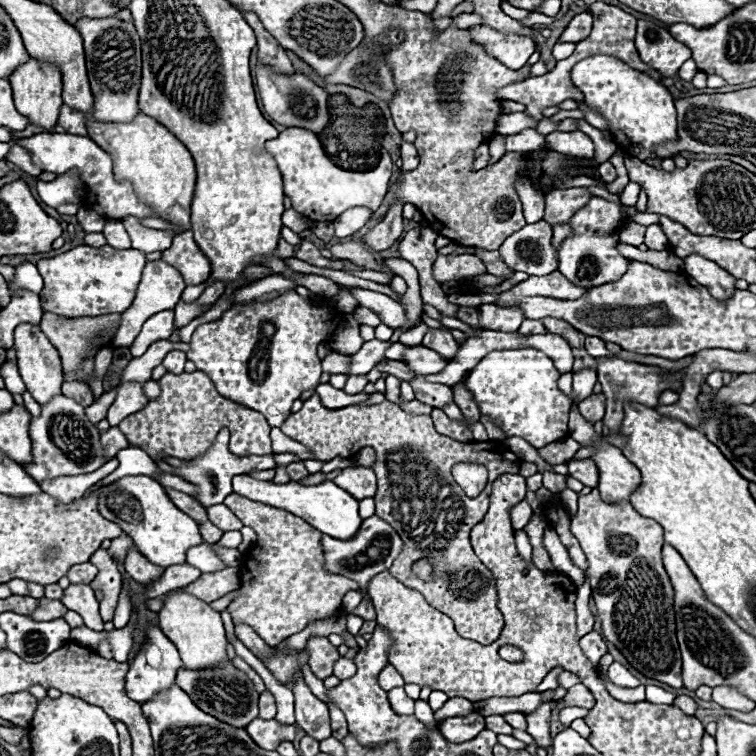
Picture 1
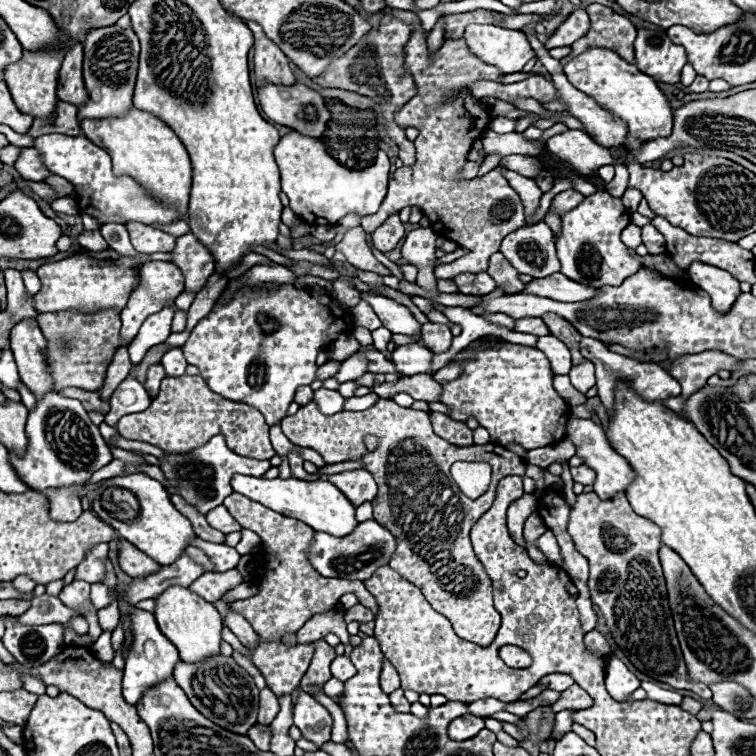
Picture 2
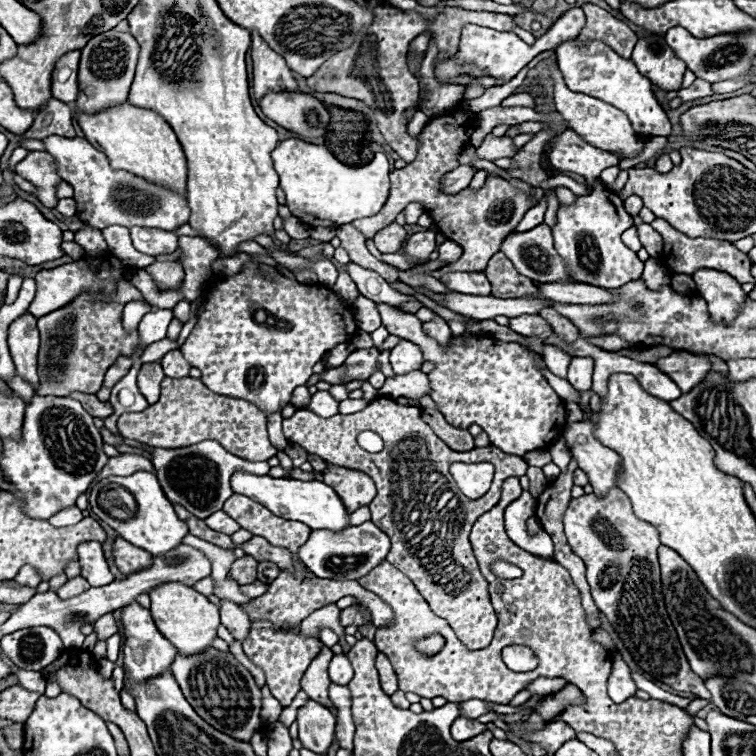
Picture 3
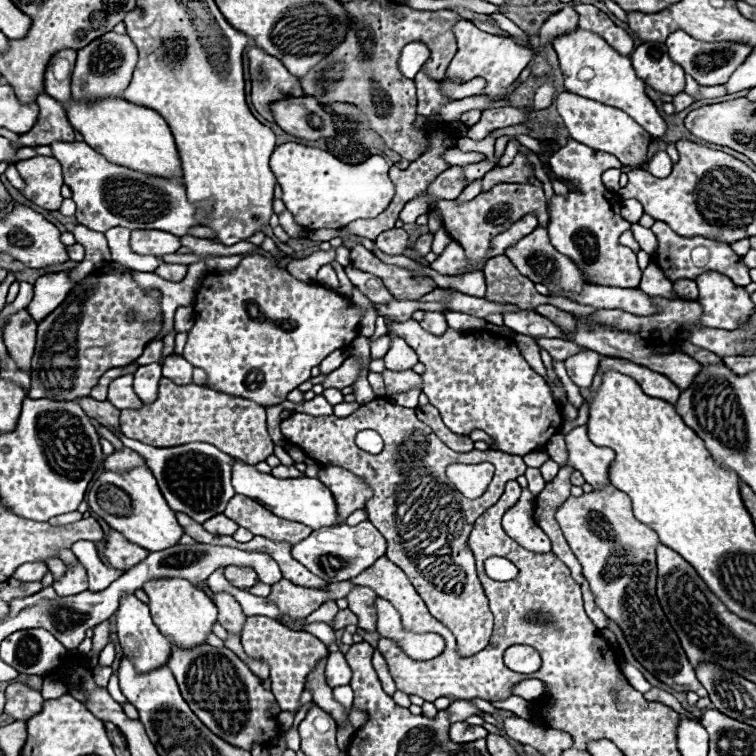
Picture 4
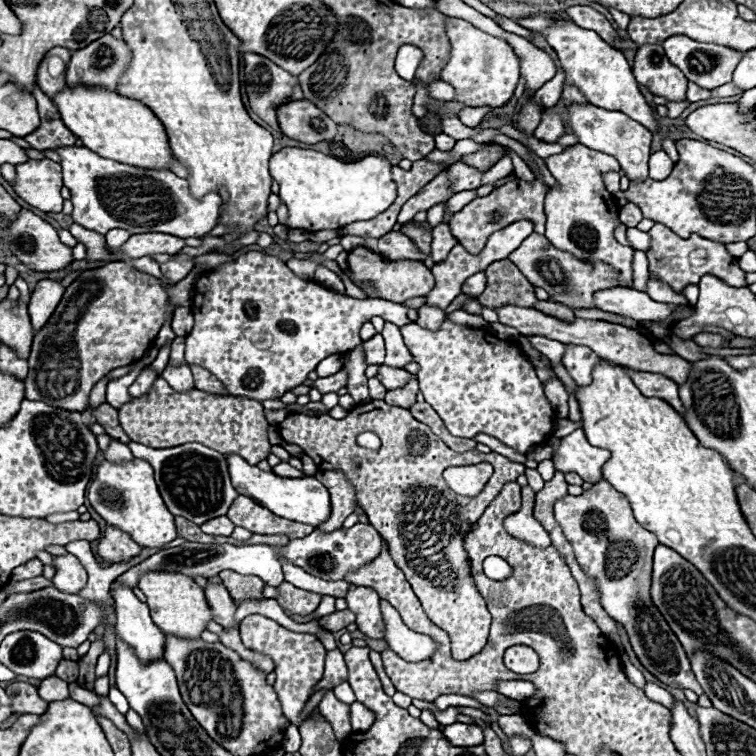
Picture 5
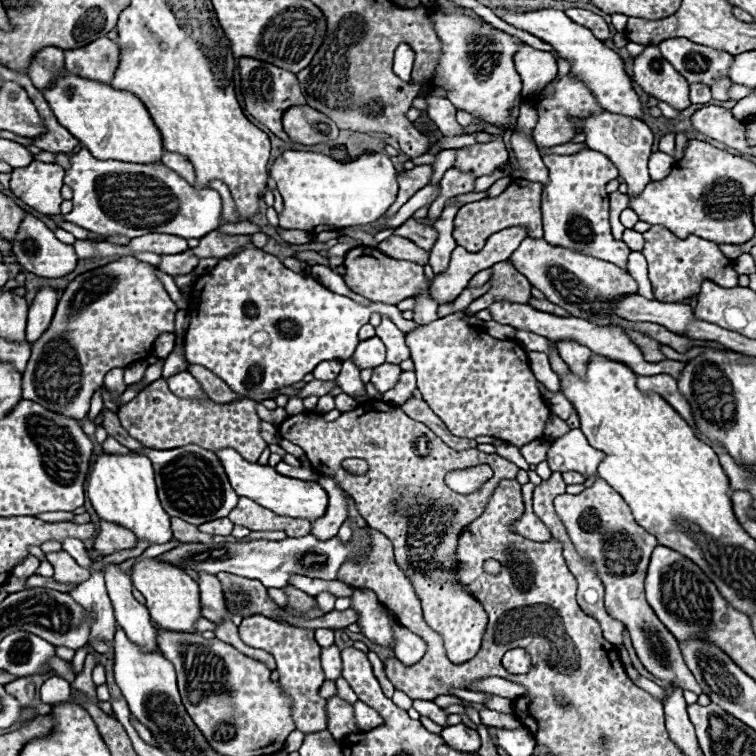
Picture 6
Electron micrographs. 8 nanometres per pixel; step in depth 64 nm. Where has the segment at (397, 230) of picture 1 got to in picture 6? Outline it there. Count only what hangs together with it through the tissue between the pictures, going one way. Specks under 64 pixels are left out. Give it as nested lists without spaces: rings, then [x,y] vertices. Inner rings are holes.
[[[388,236],[384,242],[378,244],[378,250],[396,260],[412,260],[422,266],[428,264],[428,256],[430,256],[426,250],[418,248],[412,240],[402,238],[402,236]]]

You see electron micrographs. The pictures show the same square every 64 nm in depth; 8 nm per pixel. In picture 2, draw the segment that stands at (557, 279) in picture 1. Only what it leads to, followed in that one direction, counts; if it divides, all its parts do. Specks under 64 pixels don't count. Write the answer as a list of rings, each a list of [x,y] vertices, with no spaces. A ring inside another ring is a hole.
[[[552,274],[546,280],[532,280],[528,284],[528,288],[524,290],[524,294],[534,294],[534,296],[544,296],[544,298],[552,298],[558,302],[584,302],[584,300],[592,300],[598,296],[598,290],[592,286],[584,286],[584,284],[576,284],[574,280],[568,280],[566,276]]]

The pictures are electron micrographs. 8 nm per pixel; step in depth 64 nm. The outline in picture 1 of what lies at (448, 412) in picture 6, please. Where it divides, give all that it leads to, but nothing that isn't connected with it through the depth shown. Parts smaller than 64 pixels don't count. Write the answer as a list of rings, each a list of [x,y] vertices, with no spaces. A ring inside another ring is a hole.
[[[352,288],[350,292],[360,302],[360,306],[374,310],[380,316],[380,320],[386,326],[390,326],[392,330],[400,330],[406,326],[404,306],[398,304],[396,300],[392,300],[390,296],[380,294],[380,292],[372,292],[372,290],[362,290],[362,288]],[[516,348],[488,352],[460,384],[472,392],[480,414],[490,416],[490,420],[504,430],[506,438],[518,436],[530,446],[542,448],[568,434],[568,412],[572,402],[558,390],[558,378],[558,370],[544,352]]]

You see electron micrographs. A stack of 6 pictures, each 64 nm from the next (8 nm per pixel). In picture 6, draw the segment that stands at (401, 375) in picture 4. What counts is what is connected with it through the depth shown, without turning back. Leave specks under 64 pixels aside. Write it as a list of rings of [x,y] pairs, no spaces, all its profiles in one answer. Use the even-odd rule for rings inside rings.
[[[384,362],[384,364],[380,364],[380,366],[376,366],[376,368],[372,370],[370,382],[374,384],[374,388],[376,388],[378,392],[386,392],[386,390],[390,390],[390,388],[398,382],[400,372],[402,372],[400,366]]]

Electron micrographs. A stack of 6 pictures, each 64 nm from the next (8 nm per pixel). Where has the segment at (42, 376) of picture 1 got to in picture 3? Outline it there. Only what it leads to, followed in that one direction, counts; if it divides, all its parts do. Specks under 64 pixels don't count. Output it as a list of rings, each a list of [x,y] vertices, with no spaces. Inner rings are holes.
[[[24,312],[10,324],[8,346],[10,346],[10,354],[16,364],[18,374],[24,376],[34,388],[38,388],[36,358],[38,358],[40,336],[38,336],[38,328],[36,328],[36,318],[32,314]]]

